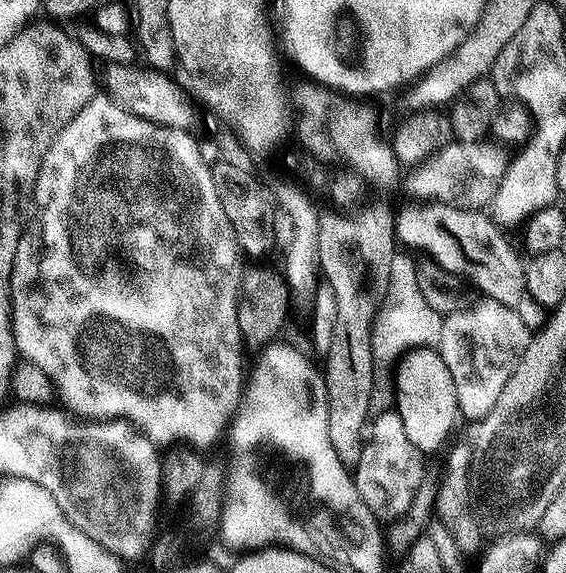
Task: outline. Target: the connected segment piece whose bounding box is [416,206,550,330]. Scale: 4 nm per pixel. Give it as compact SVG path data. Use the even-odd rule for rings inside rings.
M424 206L416 216L416 244L422 248L425 255L439 262L443 268L450 270L454 275L468 280L477 288L477 293L483 294L489 300L502 302L502 306L510 306L522 322L533 330L540 330L550 316L549 309L543 308L526 290L526 278L524 277L525 261L512 250L511 244L504 238L505 229L492 219L491 215L484 210L469 210L466 208L453 208L451 206Z

